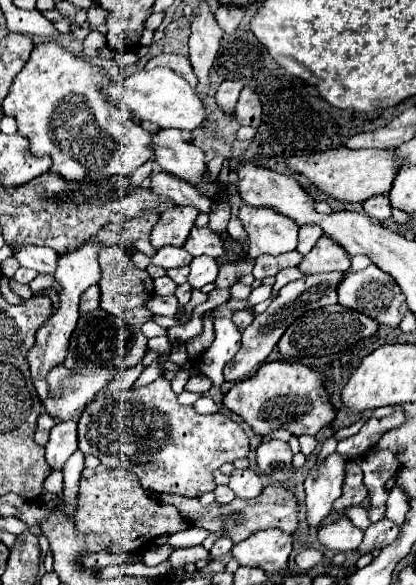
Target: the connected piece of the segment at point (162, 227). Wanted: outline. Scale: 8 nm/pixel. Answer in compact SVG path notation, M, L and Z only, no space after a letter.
M171 205L167 207L161 215L157 225L153 227L151 233L151 245L155 249L163 245L175 245L181 247L189 235L189 231L195 227L197 211L193 207L181 207L181 205Z

